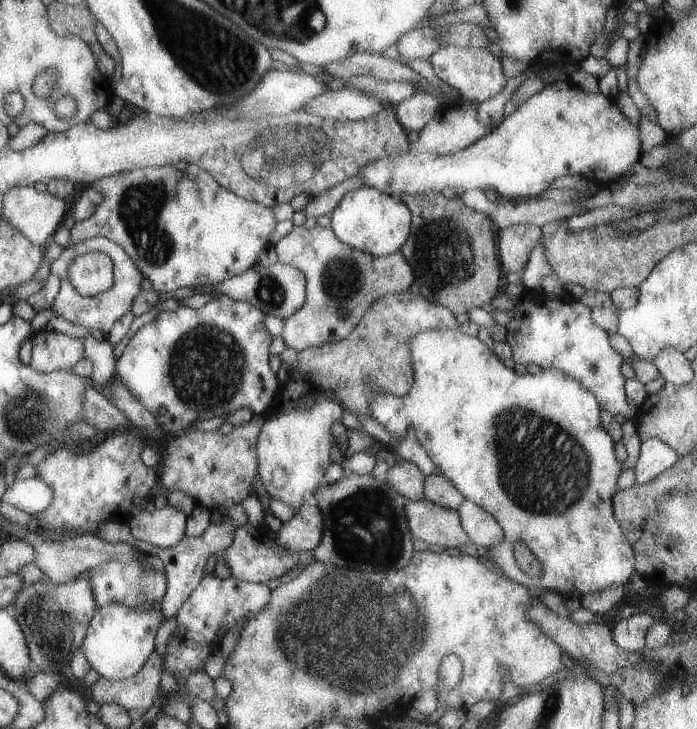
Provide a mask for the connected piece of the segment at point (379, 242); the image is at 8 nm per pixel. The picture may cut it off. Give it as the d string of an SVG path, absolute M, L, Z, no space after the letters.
M362 185L346 193L331 212L331 229L344 244L375 257L386 256L400 250L408 240L412 215L401 201L380 192L376 187Z

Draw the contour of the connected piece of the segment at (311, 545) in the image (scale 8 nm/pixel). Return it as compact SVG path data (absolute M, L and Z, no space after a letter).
M304 503L298 508L297 513L290 520L283 523L280 530L274 534L277 543L282 548L289 550L292 554L296 555L298 551L314 550L322 540L323 530L323 514L318 508L318 505Z

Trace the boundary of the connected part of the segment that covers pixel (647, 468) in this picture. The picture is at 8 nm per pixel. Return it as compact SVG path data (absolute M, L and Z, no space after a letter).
M656 437L642 441L638 460L634 464L636 483L648 483L674 463L678 462L679 454L665 442Z

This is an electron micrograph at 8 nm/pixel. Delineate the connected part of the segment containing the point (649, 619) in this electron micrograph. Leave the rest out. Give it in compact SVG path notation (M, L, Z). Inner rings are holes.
M637 613L627 619L619 619L612 626L614 644L629 653L642 651L646 633L654 623L654 618L647 613Z

